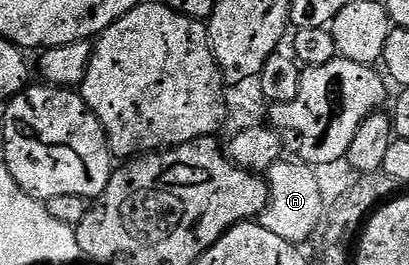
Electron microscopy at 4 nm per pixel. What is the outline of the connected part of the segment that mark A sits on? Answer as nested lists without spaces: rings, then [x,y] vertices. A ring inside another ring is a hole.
[[[304,161],[272,163],[267,172],[269,185],[269,203],[259,217],[262,227],[271,229],[275,237],[283,237],[283,241],[305,245],[305,242],[318,234],[327,214],[327,199],[321,196],[321,179],[318,168]]]

